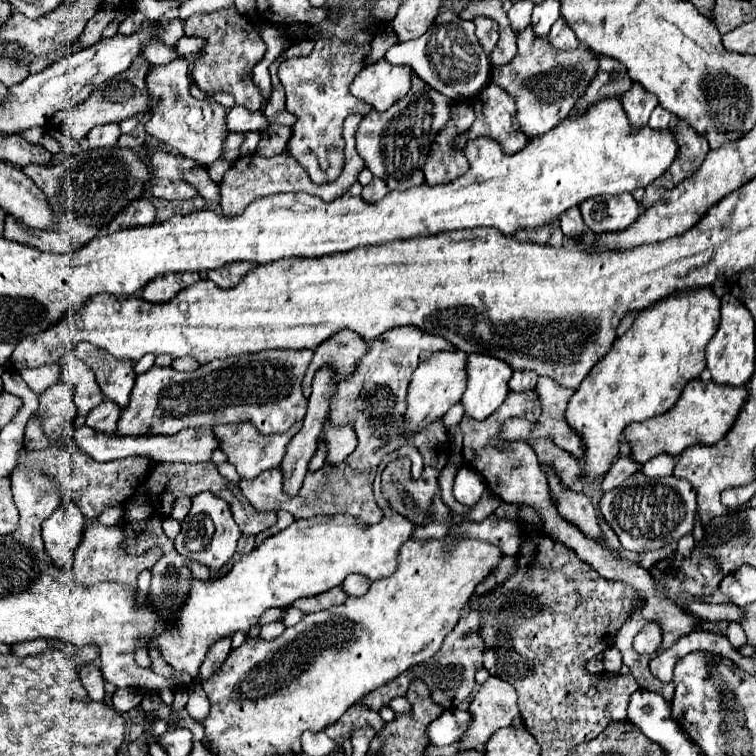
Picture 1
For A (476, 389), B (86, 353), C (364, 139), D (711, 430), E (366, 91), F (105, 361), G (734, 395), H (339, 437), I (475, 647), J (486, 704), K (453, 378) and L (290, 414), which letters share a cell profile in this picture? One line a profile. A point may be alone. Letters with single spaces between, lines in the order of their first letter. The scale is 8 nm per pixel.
A
B F
C
D G
E
H
I
J
K
L

